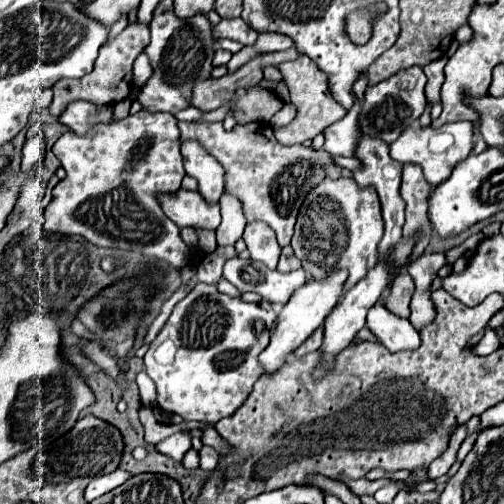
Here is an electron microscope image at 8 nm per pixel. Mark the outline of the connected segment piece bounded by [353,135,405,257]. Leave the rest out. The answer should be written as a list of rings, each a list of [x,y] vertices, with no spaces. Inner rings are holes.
[[[361,137],[361,143],[357,147],[357,159],[363,163],[361,171],[355,171],[353,177],[359,187],[373,187],[379,193],[381,199],[381,213],[383,213],[383,223],[385,223],[385,235],[379,243],[379,257],[385,257],[399,241],[401,241],[401,227],[403,227],[403,209],[405,203],[399,195],[399,183],[401,183],[401,163],[393,161],[389,155],[389,145],[373,139],[373,137]]]

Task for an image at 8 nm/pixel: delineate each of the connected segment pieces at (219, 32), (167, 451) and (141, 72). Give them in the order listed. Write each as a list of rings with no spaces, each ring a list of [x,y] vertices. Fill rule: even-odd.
[[[221,19],[213,27],[213,35],[217,39],[225,39],[227,37],[227,39],[239,41],[243,45],[253,45],[257,31],[253,27],[249,27],[249,23],[245,23],[243,19]]]
[[[189,429],[177,431],[177,433],[173,433],[171,437],[159,441],[159,443],[155,445],[155,449],[157,449],[159,453],[163,453],[163,455],[169,455],[169,457],[181,461],[183,455],[191,449],[191,433],[189,433]]]
[[[141,53],[141,55],[135,59],[135,63],[133,63],[133,85],[135,85],[135,87],[141,87],[141,85],[149,79],[151,73],[153,73],[153,69],[151,69],[149,57],[147,57],[145,53]]]

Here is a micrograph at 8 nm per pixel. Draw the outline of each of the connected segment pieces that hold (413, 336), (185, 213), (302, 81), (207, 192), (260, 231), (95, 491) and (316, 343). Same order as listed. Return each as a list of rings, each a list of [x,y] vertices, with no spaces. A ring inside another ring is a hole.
[[[383,303],[373,305],[367,315],[367,327],[391,353],[415,351],[421,345],[419,331],[409,323],[409,319],[393,315],[383,307]]]
[[[179,189],[175,193],[159,193],[157,201],[165,215],[179,227],[217,229],[221,223],[220,205],[207,205],[197,191]]]
[[[301,55],[295,61],[287,61],[287,63],[279,65],[279,69],[283,73],[283,79],[287,81],[287,87],[289,87],[289,99],[297,107],[295,121],[289,123],[287,127],[274,130],[274,135],[281,145],[305,143],[347,115],[345,107],[341,103],[337,103],[329,91],[327,73],[321,71],[317,65],[313,65],[313,61],[307,55]]]
[[[195,141],[181,145],[181,151],[185,159],[185,171],[189,177],[197,179],[199,193],[205,197],[207,203],[219,203],[225,185],[221,163],[217,163],[217,159],[213,159]]]
[[[251,223],[249,229],[245,229],[243,239],[253,261],[261,261],[269,269],[277,269],[281,247],[277,243],[277,237],[269,227],[265,227],[265,223]]]
[[[117,469],[117,471],[113,471],[113,473],[107,473],[107,475],[97,477],[97,479],[91,481],[89,487],[85,489],[85,501],[93,501],[93,499],[97,499],[97,497],[101,497],[101,495],[105,495],[105,493],[109,493],[109,491],[113,491],[115,487],[123,485],[129,477],[131,477],[131,473],[125,471],[125,469]]]
[[[319,327],[301,347],[297,347],[295,355],[297,355],[297,357],[303,357],[303,355],[307,355],[307,353],[317,351],[317,347],[321,347],[321,339],[323,339],[323,327]]]

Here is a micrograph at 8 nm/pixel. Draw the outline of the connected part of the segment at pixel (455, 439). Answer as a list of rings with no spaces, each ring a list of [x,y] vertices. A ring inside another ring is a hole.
[[[465,425],[463,427],[457,427],[457,431],[453,433],[453,437],[451,437],[451,441],[449,441],[449,447],[447,447],[447,451],[443,453],[443,455],[439,455],[431,465],[429,465],[429,477],[431,479],[437,479],[437,477],[443,477],[447,471],[449,471],[449,467],[455,463],[455,453],[457,453],[457,449],[459,449],[459,445],[461,445],[461,441],[465,439]]]

